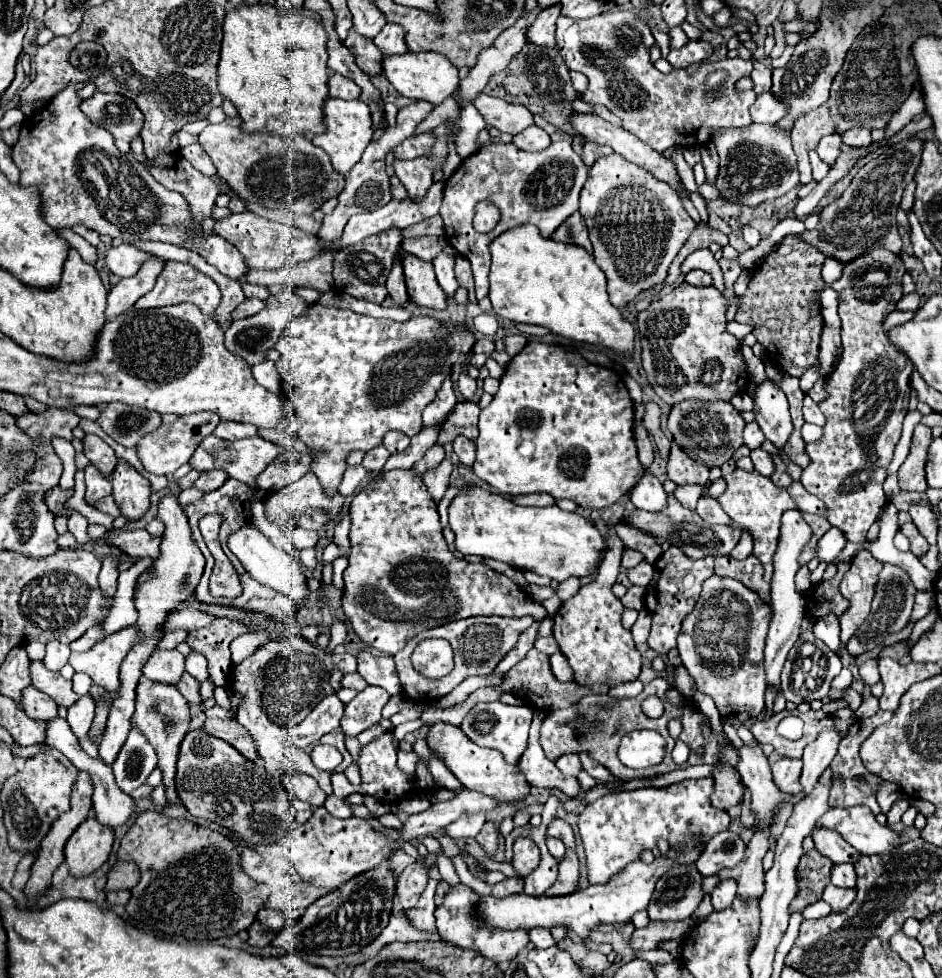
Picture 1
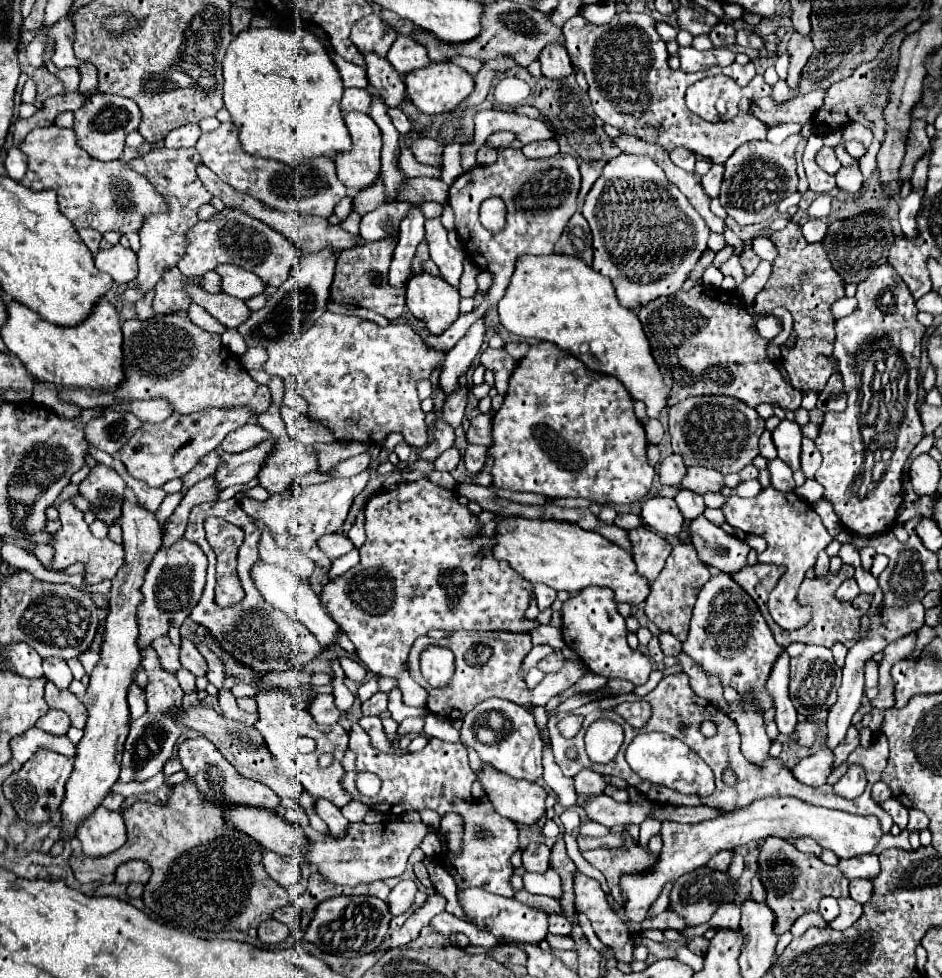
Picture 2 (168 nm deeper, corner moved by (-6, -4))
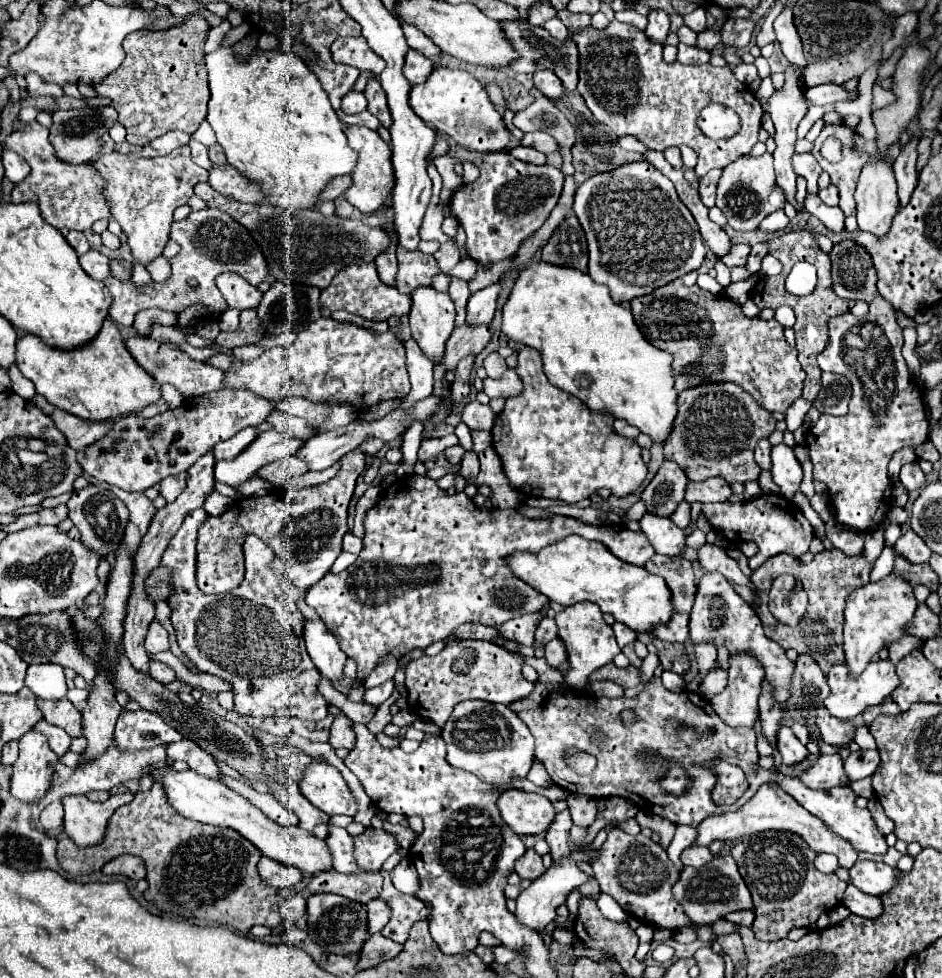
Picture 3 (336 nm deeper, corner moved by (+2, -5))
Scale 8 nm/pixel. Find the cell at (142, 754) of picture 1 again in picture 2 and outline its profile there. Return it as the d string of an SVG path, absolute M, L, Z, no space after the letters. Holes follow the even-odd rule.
M145 713L139 719L131 721L131 731L125 741L123 761L121 761L121 781L145 781L153 777L157 771L163 769L163 765L171 759L173 747L177 739L181 737L181 727L171 719L171 715L157 715L157 713Z

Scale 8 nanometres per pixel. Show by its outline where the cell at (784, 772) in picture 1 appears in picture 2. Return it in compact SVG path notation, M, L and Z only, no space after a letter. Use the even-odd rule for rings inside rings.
M819 749L807 757L803 757L795 769L793 769L793 775L797 781L805 783L805 785L811 785L811 787L819 787L827 781L827 777L831 775L833 771L833 761L835 761L835 755L833 751L827 751L827 749Z

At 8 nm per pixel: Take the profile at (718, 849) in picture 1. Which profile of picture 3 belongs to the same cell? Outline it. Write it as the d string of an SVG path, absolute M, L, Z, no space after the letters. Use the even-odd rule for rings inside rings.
M693 846L693 848L687 848L683 850L681 854L681 862L685 866L703 866L707 864L709 860L713 860L709 848L703 848L703 846Z

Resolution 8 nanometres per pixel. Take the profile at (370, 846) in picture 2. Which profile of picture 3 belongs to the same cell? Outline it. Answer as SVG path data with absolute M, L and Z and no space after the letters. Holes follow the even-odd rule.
M367 828L363 834L353 838L355 842L355 862L359 872L377 872L383 862L397 852L399 842L397 836L387 832L385 828Z

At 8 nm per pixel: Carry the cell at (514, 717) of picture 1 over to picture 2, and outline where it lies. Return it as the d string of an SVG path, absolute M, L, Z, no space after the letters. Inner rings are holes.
M485 699L473 707L461 727L461 743L475 749L481 761L489 763L495 771L505 773L513 779L525 779L525 781L537 781L543 775L543 763L541 763L541 735L535 725L533 715L509 701L501 699Z

